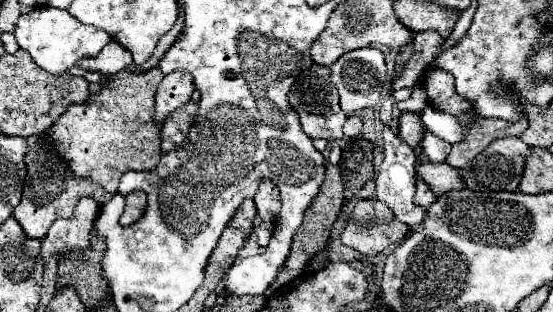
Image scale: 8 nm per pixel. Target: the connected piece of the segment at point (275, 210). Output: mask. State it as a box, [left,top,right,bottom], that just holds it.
[253,178,279,222]

